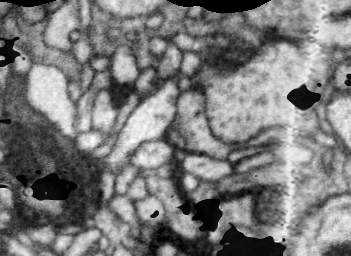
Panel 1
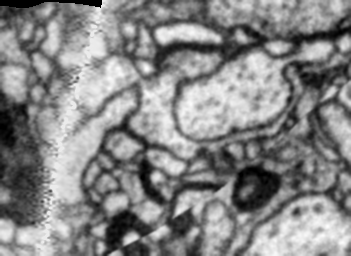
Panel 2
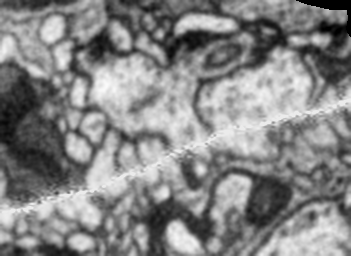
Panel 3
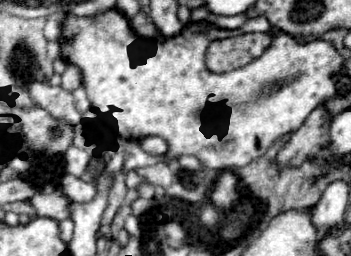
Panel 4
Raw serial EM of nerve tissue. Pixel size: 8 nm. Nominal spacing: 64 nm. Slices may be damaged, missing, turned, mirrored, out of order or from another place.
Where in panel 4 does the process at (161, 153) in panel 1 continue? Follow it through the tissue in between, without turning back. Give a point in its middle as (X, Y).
(155, 146)

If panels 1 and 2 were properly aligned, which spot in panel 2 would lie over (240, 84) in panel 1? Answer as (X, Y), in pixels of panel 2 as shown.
(209, 79)

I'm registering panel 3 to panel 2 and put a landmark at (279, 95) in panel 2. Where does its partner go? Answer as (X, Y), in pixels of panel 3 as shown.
(299, 86)

